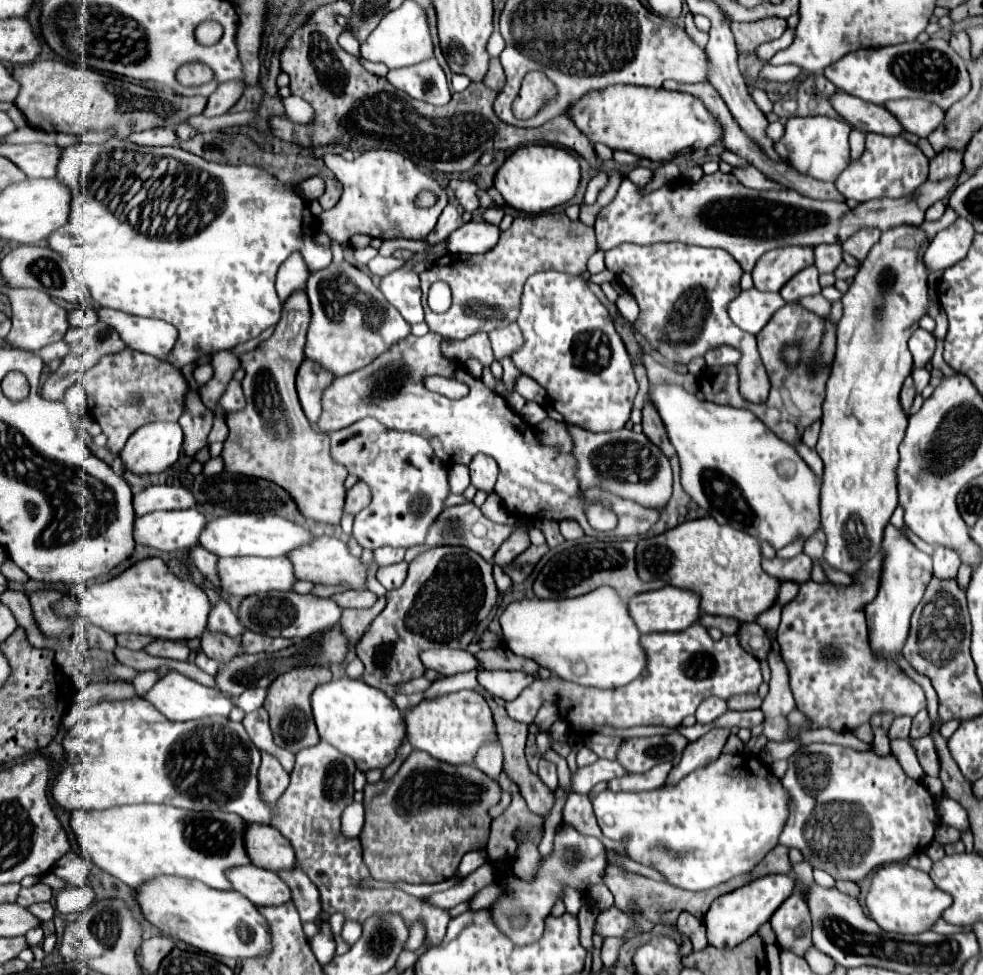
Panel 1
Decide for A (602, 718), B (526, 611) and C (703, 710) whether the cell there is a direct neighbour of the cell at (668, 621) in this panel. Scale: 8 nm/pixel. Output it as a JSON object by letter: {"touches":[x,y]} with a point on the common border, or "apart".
{"A":{"touches":[671,631]},"B":{"touches":[632,618]},"C":"apart"}

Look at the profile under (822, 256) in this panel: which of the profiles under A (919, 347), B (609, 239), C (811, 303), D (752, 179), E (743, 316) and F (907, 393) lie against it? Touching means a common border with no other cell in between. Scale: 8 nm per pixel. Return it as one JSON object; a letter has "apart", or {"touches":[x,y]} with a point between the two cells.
{"A":"apart","B":{"touches":[826,243]},"C":"apart","D":"apart","E":"apart","F":"apart"}

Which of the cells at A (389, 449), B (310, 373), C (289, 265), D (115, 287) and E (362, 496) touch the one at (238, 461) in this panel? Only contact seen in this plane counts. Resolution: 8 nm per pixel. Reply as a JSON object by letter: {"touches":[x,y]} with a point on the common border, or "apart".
{"A":{"touches":[335,460]},"B":{"touches":[297,393]},"C":{"touches":[291,294]},"D":{"touches":[280,315]},"E":{"touches":[344,501]}}

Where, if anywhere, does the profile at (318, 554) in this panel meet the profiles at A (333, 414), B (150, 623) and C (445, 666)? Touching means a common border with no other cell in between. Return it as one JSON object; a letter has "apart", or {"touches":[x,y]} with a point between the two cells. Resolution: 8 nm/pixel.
{"A":"apart","B":"apart","C":"apart"}

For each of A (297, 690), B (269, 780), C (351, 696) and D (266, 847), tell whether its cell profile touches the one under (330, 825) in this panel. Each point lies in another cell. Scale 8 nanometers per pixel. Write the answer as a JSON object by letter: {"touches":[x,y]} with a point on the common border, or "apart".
{"A":{"touches":[307,746]},"B":{"touches":[285,789]},"C":{"touches":[340,752]},"D":{"touches":[289,842]}}

